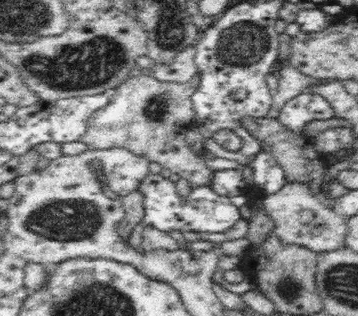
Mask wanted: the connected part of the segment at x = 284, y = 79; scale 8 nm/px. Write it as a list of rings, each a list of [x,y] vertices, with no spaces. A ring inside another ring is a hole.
[[[288,62],[279,64],[280,70],[276,73],[279,77],[279,89],[273,93],[272,105],[267,119],[277,119],[280,116],[280,110],[286,105],[287,101],[292,100],[300,93],[304,93],[309,87],[318,85],[319,83],[326,83],[327,80],[319,80],[306,76],[293,68]]]

